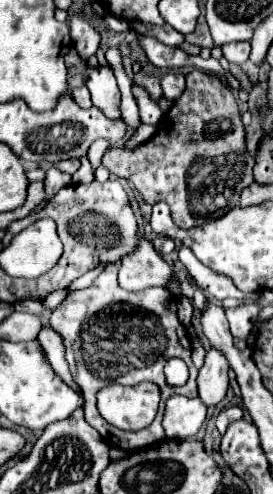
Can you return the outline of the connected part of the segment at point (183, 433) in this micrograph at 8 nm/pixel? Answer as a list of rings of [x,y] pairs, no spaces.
[[[172,395],[168,401],[166,401],[166,411],[164,411],[164,431],[166,431],[166,439],[190,439],[194,437],[202,423],[206,419],[206,405],[200,405],[200,399],[188,399],[184,395]]]

